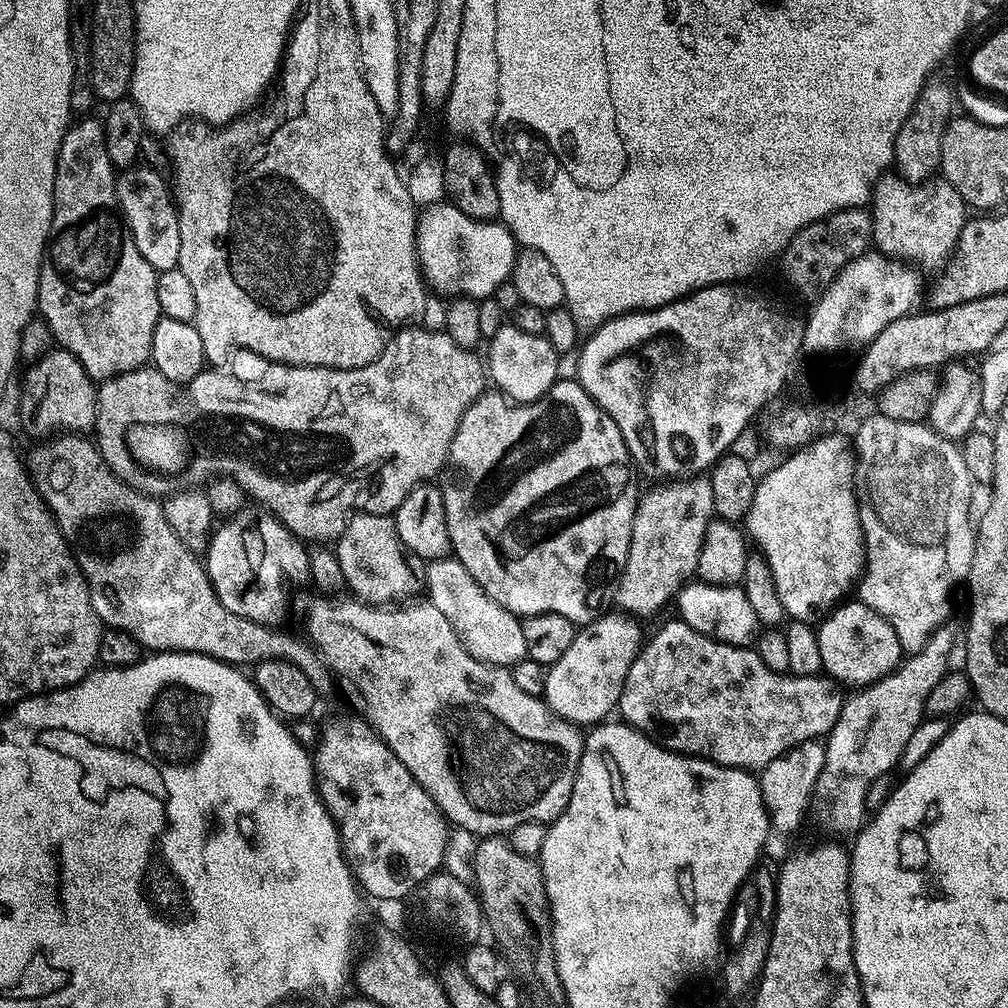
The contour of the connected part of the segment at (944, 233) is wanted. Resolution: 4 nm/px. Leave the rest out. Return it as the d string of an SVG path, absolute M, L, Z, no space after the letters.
M885 174L880 177L872 190L870 215L872 217L872 241L875 251L881 256L886 256L895 262L907 262L917 269L937 268L940 270L951 260L956 244L960 240L964 221L969 219L970 209L958 194L958 190L954 190L946 182L936 183L925 182L915 186L908 183L907 180L900 179L896 174Z

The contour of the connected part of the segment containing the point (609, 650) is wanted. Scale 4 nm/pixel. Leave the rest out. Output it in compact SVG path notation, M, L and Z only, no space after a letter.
M626 614L615 615L597 615L583 625L570 642L570 650L547 669L542 699L555 716L571 724L595 726L617 711L626 674L630 674L630 666L640 653L642 636L640 640L639 623Z

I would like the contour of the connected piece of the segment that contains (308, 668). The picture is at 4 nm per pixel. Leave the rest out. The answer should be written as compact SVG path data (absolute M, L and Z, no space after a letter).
M56 434L51 439L41 439L36 442L40 444L29 450L28 456L26 452L26 467L36 493L44 500L60 527L60 533L72 549L72 556L88 583L92 605L101 621L107 627L134 634L141 649L153 653L197 652L233 666L255 666L271 660L285 660L298 666L298 670L310 678L310 686L314 686L317 697L324 698L334 684L327 664L319 655L303 639L295 640L273 626L259 624L226 610L210 582L201 557L189 550L178 534L174 534L170 522L166 520L163 503L155 495L139 492L119 480L106 466L95 443L84 439L88 438L80 434Z

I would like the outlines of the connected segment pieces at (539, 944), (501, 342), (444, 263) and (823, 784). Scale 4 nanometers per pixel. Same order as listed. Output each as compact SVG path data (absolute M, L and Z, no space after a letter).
M500 836L481 839L477 844L480 845L472 856L474 891L483 908L487 931L492 931L503 963L510 972L512 967L511 975L517 981L528 983L552 1000L563 1001L564 987L558 978L558 962L552 945L552 914L548 911L548 895L539 863L526 854L518 854Z
M506 322L487 341L488 356L486 355L486 372L497 389L509 401L518 404L533 404L535 400L541 400L556 383L560 375L561 357L550 346L548 337L538 334L526 334L518 330L518 326Z
M451 202L433 204L419 213L416 221L416 257L420 260L420 270L425 281L437 293L449 292L447 295L452 298L492 298L503 283L511 281L517 255L518 245L512 231L502 222L475 220L462 214L462 210L458 210Z
M941 626L933 632L932 636L926 642L926 646L921 652L911 653L907 658L901 659L899 666L894 669L890 674L886 674L881 680L874 681L873 684L865 684L859 690L847 697L842 708L842 714L838 718L838 722L832 727L831 732L828 733L826 737L825 748L825 765L822 767L821 776L817 780L815 795L817 797L824 799L828 803L828 816L832 819L832 824L840 832L849 832L849 834L855 834L864 827L866 823L866 815L864 816L864 811L868 808L868 791L872 788L872 783L875 780L880 780L892 767L897 767L900 764L900 759L902 754L906 750L906 742L910 742L910 734L914 734L914 730L920 724L920 721L925 719L926 713L924 707L926 706L926 698L930 698L930 690L934 690L934 686L938 686L938 682L942 682L942 678L950 671L950 664L948 664L948 659L952 656L952 647L958 644L958 636L948 629L948 626Z

